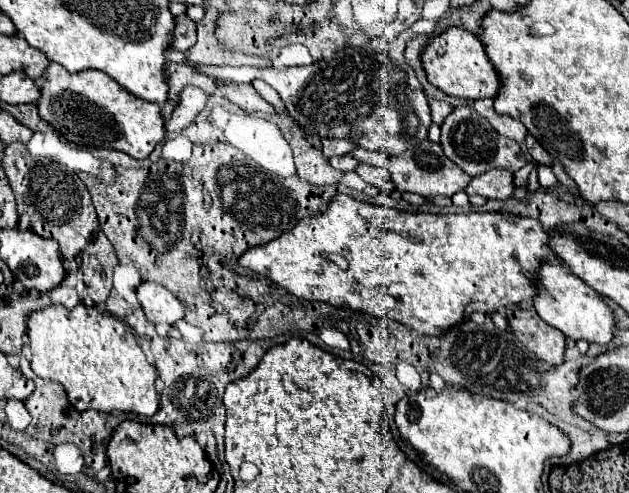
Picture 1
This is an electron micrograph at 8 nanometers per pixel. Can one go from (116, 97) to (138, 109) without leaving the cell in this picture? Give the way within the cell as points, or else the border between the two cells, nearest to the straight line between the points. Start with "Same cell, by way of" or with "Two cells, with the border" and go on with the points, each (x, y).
Same cell, by way of (126, 108)

